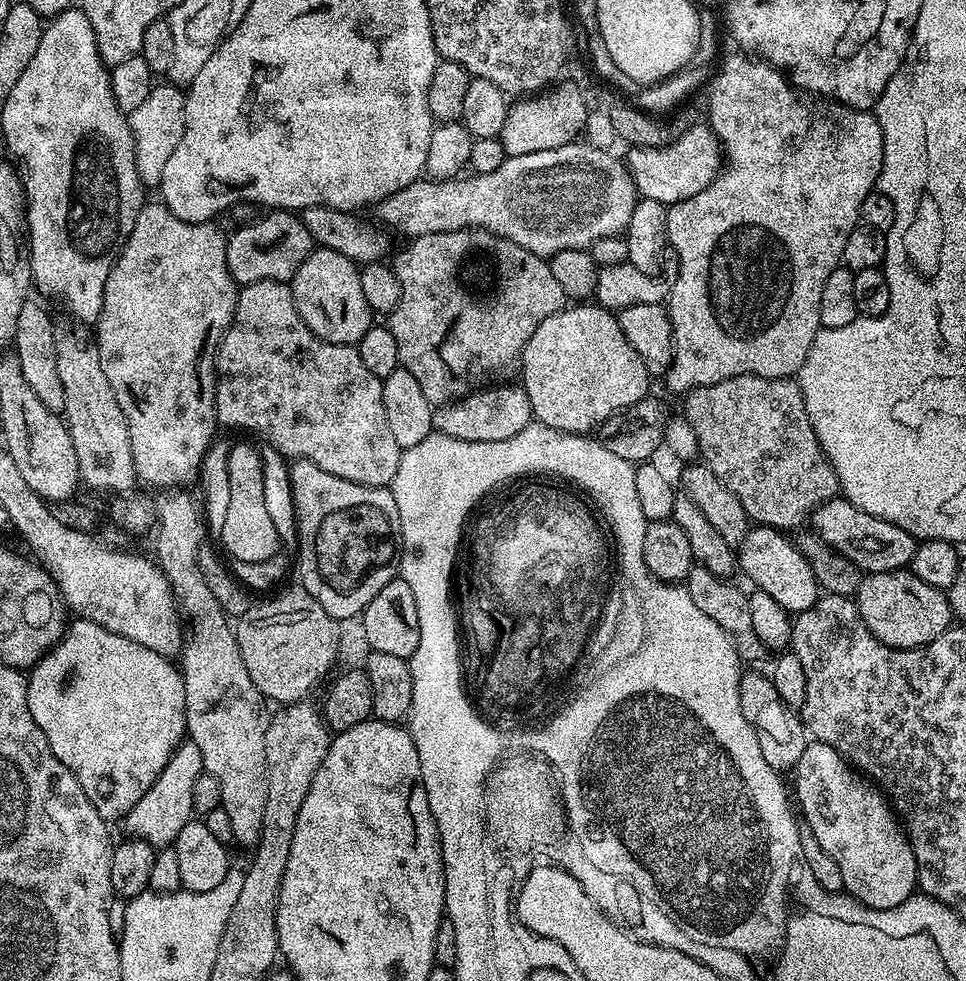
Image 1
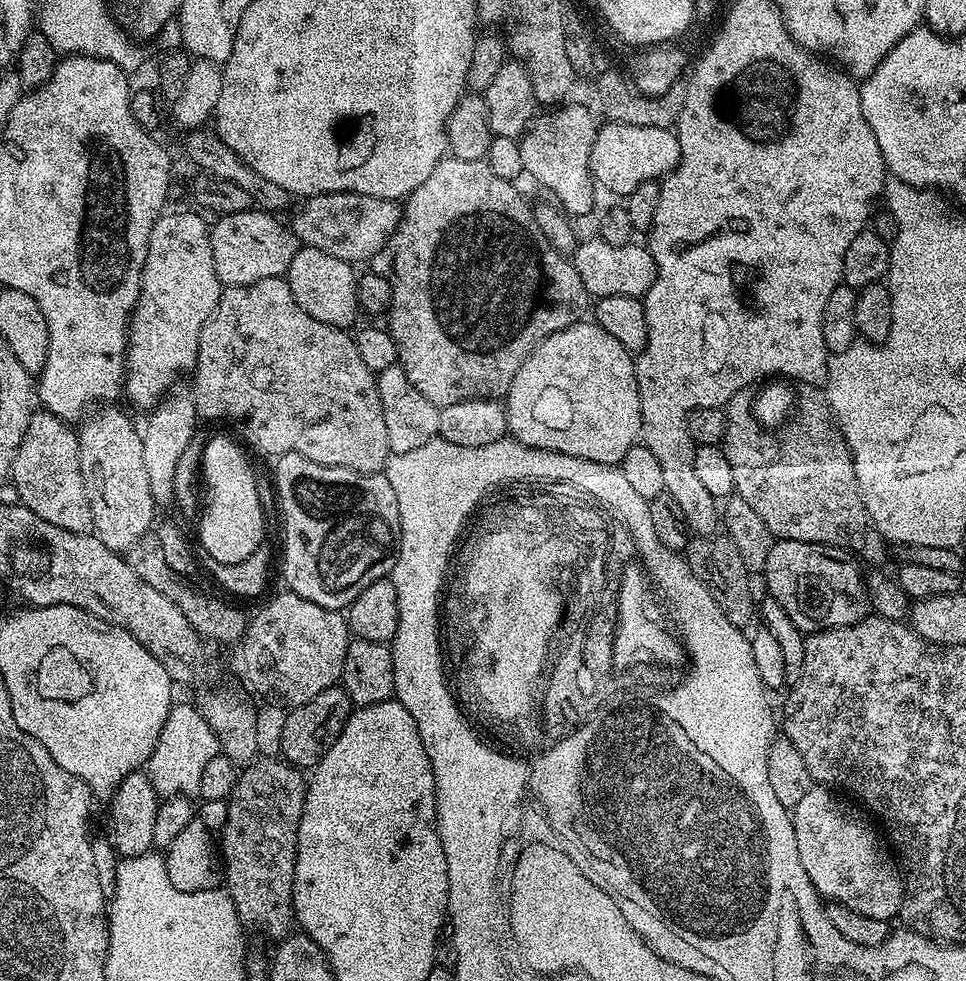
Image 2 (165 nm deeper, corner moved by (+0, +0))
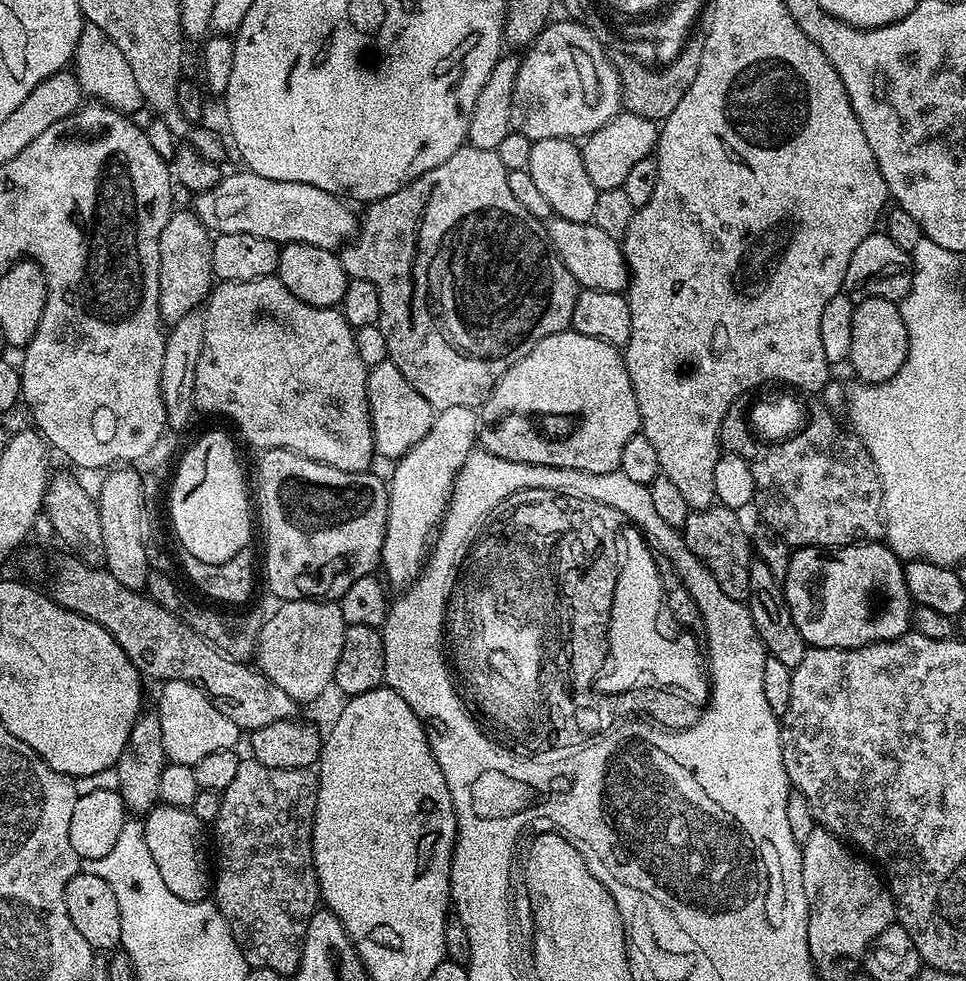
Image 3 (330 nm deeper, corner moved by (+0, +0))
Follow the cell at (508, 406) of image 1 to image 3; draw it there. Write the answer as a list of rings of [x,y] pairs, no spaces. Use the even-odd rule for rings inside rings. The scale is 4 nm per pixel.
[[[453,406],[435,413],[426,438],[422,438],[422,442],[418,442],[405,456],[400,457],[395,465],[396,480],[400,484],[387,485],[388,517],[379,567],[383,579],[391,587],[393,584],[396,590],[407,588],[420,575],[420,569],[430,555],[430,545],[438,532],[440,521],[448,511],[452,483],[477,444],[477,409]],[[408,476],[416,484],[404,484]]]

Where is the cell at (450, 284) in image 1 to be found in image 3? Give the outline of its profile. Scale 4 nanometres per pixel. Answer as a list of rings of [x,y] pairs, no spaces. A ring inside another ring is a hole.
[[[471,146],[454,150],[454,154],[450,154],[450,158],[442,162],[442,166],[427,171],[414,182],[402,186],[402,190],[386,194],[386,198],[371,201],[365,207],[368,209],[365,210],[364,216],[362,212],[359,217],[356,237],[349,240],[338,252],[349,278],[374,282],[374,290],[378,290],[378,298],[382,305],[379,325],[382,335],[386,338],[388,359],[394,362],[394,366],[398,366],[406,380],[430,402],[433,411],[436,412],[453,406],[481,407],[492,393],[493,386],[504,376],[506,370],[510,370],[510,366],[526,358],[526,354],[530,354],[530,350],[534,350],[534,346],[538,346],[542,338],[550,338],[550,334],[558,334],[571,327],[578,291],[576,279],[548,243],[547,227],[541,220],[534,218],[534,214],[528,213],[518,203],[518,198],[514,198],[510,190],[508,173],[508,168],[502,166],[502,158],[498,158],[494,150],[482,150]]]

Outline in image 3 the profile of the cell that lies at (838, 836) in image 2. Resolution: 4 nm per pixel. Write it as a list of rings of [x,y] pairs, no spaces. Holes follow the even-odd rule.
[[[819,826],[813,827],[812,833],[802,841],[800,853],[802,890],[806,890],[808,903],[808,949],[813,964],[859,961],[874,938],[896,920],[896,902],[885,877],[839,836]]]

